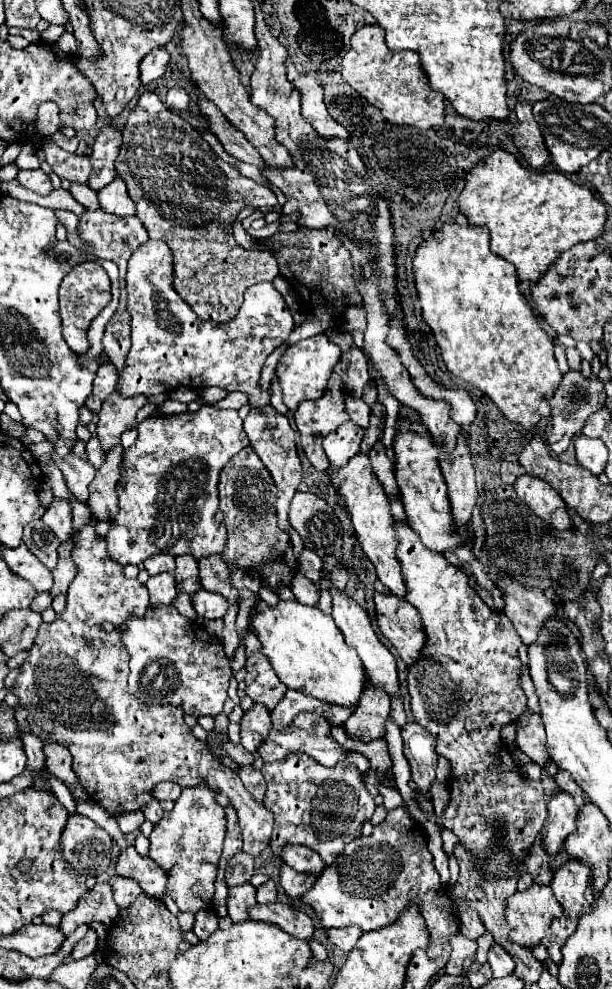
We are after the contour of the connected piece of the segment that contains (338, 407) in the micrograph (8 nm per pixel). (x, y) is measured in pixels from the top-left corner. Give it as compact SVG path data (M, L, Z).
M331 375L329 379L329 385L327 385L327 391L323 393L321 399L317 401L303 401L299 405L299 409L295 411L295 425L299 429L301 445L303 445L303 451L307 453L309 461L317 471L326 472L329 469L330 462L326 454L323 453L323 447L321 447L321 441L327 433L331 433L333 429L337 429L341 423L349 421L347 413L345 413L345 405L343 405L343 399L345 399L345 391L343 391L343 381L339 375Z

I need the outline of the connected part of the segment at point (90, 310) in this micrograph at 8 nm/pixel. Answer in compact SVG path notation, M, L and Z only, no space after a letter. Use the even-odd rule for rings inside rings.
M85 261L85 263L75 265L71 269L71 273L63 279L63 283L59 287L62 333L67 345L75 353L85 353L89 349L87 327L101 313L101 309L107 307L109 301L111 301L111 279L109 279L107 271L101 265L97 265L95 261Z

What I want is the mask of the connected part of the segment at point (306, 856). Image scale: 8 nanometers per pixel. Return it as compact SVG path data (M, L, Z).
M291 845L291 847L285 847L285 853L283 853L283 861L295 869L297 873L305 873L305 875L321 875L321 871L327 867L323 863L323 859L319 857L319 853L311 851L309 847L303 847L303 845Z

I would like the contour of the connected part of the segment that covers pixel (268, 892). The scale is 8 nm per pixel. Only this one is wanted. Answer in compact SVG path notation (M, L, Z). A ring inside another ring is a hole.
M267 881L257 887L257 903L275 903L277 901L277 887L273 881Z

